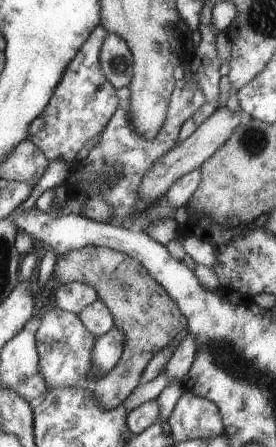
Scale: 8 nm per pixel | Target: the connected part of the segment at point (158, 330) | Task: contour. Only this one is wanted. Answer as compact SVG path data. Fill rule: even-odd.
M93 245L72 250L58 258L51 278L60 285L80 282L94 287L99 301L106 304L114 316L115 328L124 332L126 342L120 360L104 378L90 386L104 410L122 405L140 385L140 378L143 378L151 359L169 346L186 326L187 319L175 300L167 294L166 288L155 282L154 276L138 259L124 252Z

